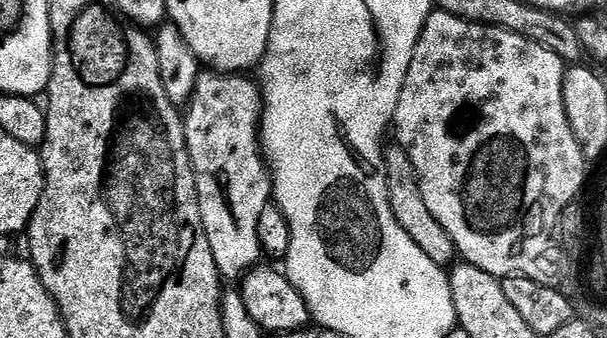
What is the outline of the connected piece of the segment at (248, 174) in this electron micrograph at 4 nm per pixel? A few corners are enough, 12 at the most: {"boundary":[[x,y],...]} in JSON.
{"boundary":[[203,71],[182,114],[220,278],[261,261],[263,94]]}

